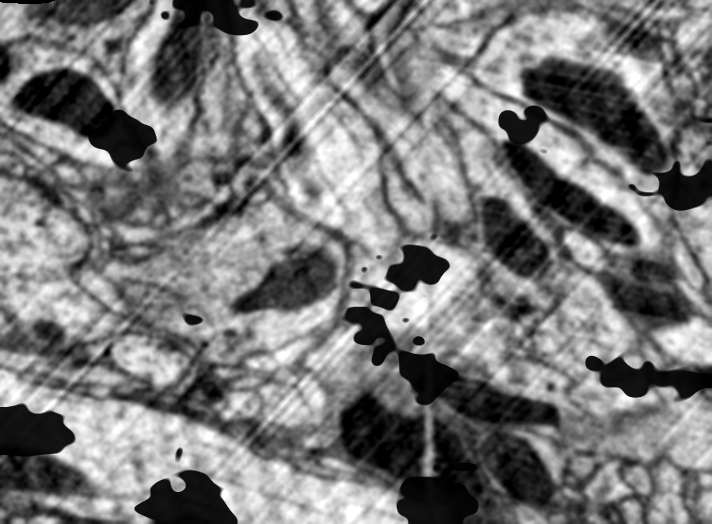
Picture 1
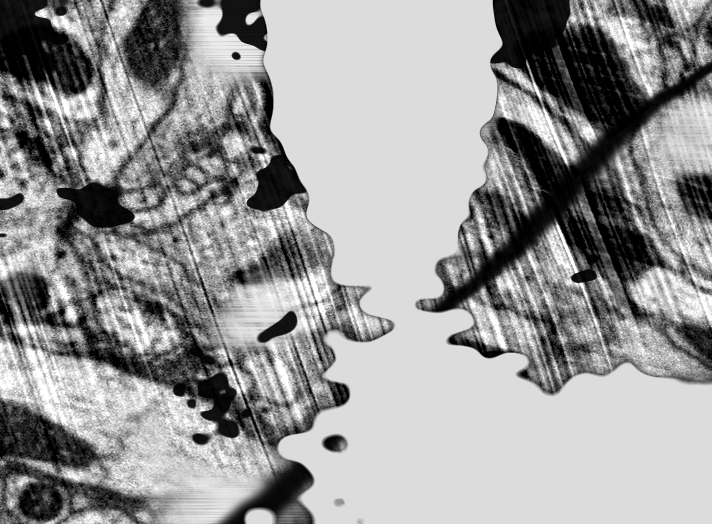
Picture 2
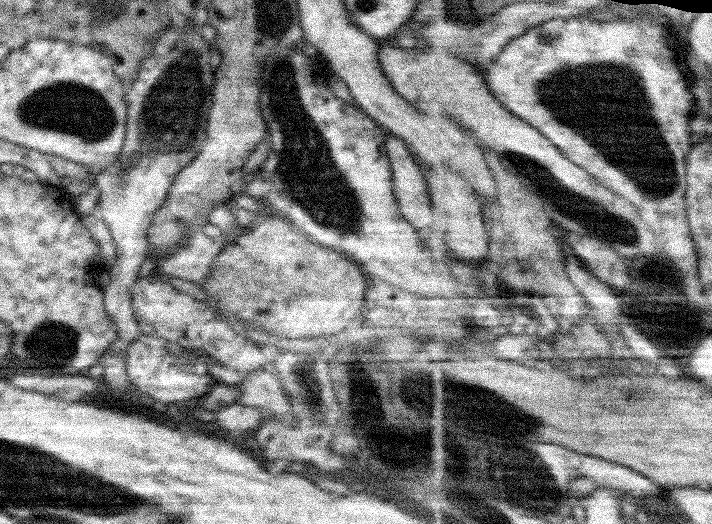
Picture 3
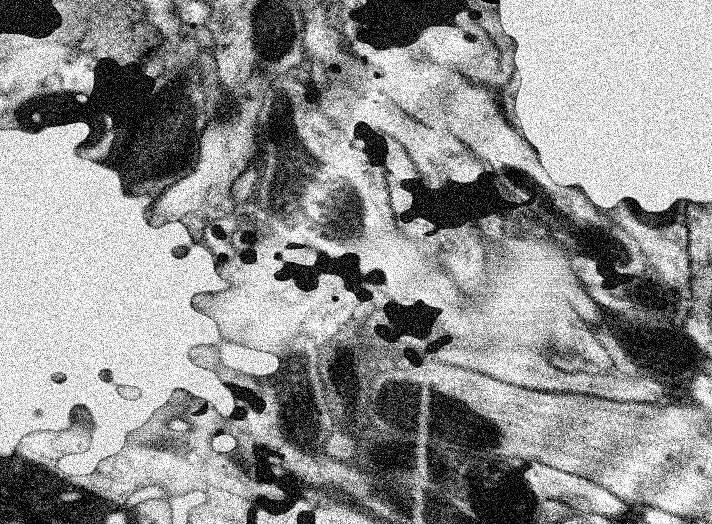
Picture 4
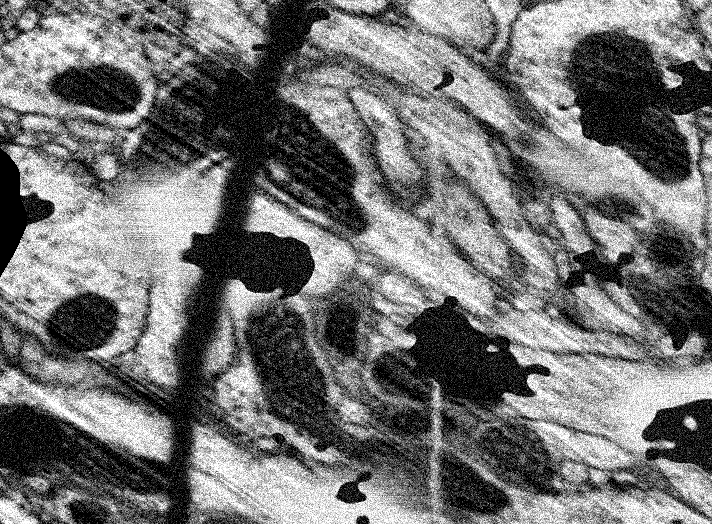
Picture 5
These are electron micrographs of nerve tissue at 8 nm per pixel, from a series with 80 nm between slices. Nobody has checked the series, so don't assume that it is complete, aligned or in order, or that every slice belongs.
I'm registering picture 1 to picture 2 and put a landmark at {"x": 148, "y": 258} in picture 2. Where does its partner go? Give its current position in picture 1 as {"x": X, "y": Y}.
{"x": 162, "y": 293}

